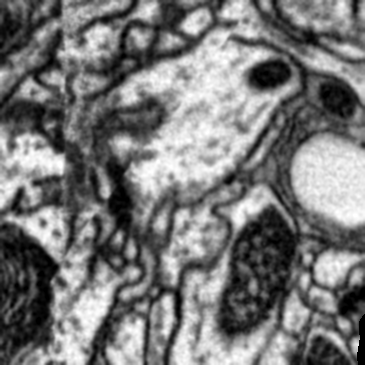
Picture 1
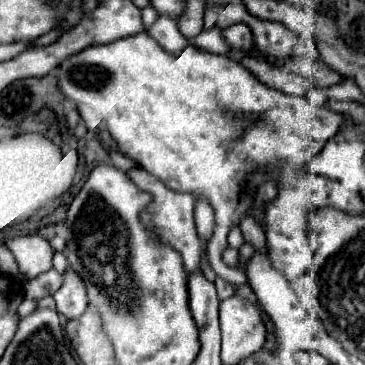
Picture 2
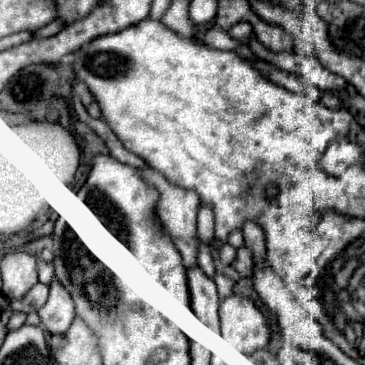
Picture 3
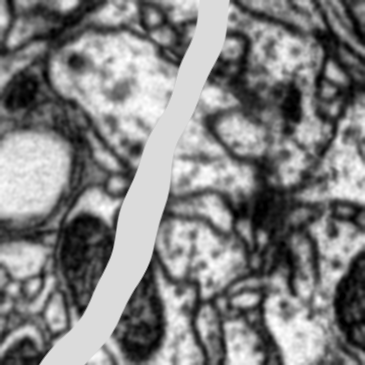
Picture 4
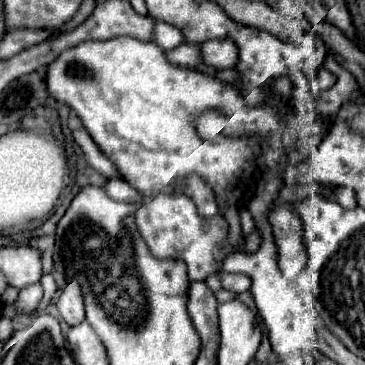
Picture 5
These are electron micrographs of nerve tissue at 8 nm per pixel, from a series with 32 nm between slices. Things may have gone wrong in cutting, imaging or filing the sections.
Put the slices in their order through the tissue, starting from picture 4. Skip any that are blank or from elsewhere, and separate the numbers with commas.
4, 5, 1, 2, 3

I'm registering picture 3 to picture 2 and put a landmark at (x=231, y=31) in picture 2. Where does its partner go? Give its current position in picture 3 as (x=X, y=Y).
(x=233, y=29)

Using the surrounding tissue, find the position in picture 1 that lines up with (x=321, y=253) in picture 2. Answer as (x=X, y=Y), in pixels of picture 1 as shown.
(x=54, y=254)

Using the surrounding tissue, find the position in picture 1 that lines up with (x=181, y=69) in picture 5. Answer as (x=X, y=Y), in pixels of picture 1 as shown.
(x=181, y=57)

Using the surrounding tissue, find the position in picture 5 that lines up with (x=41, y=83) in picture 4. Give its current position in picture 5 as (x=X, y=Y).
(x=37, y=87)

